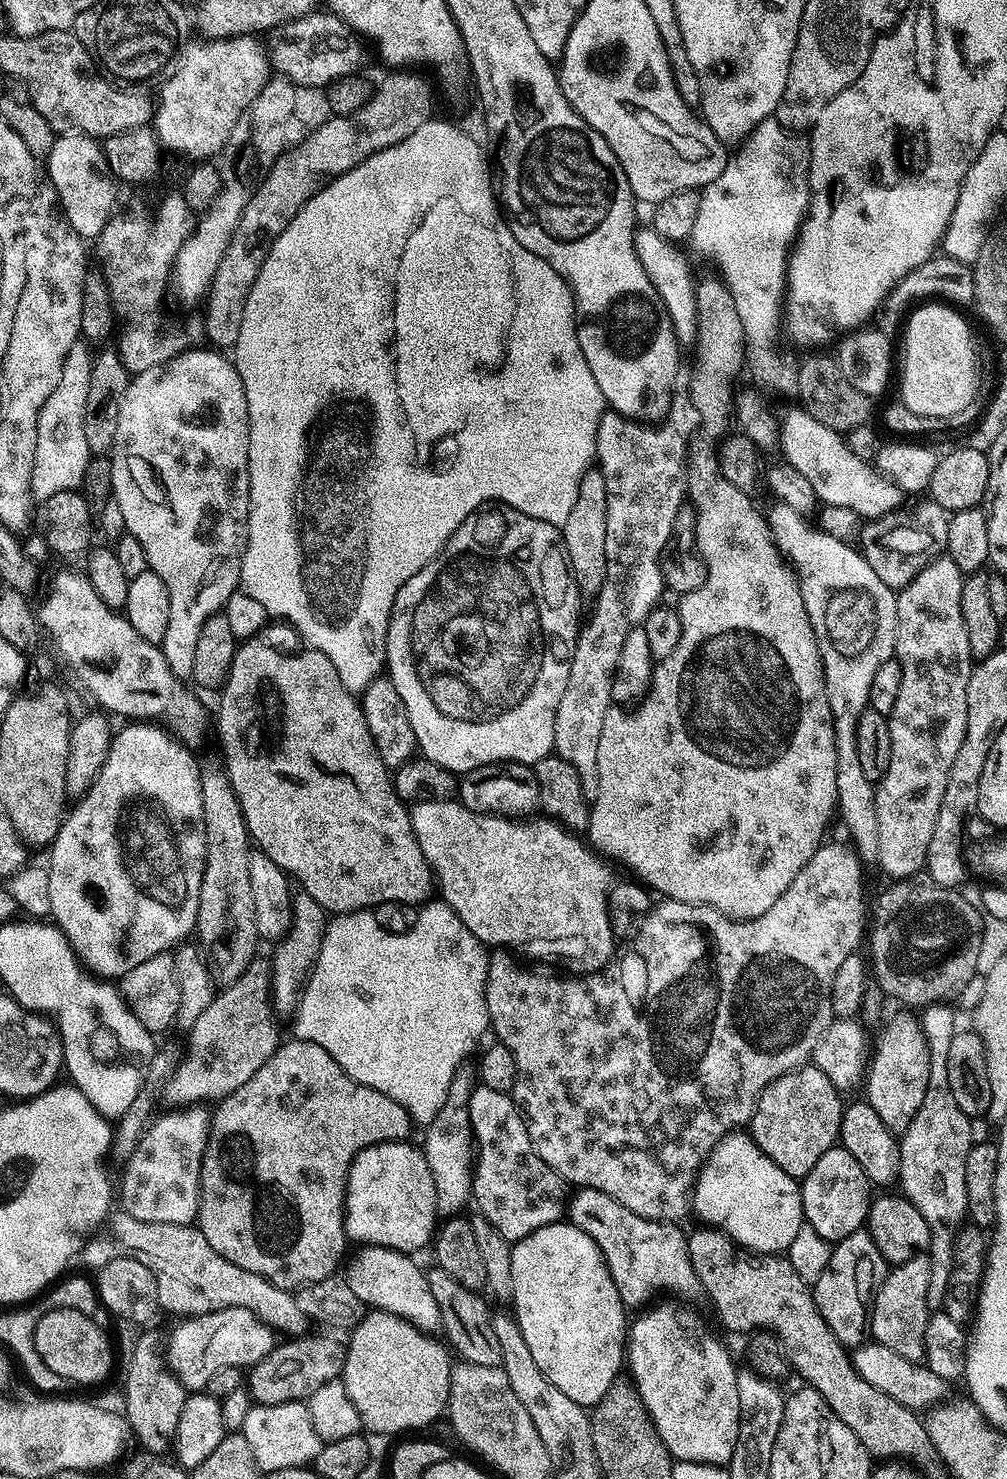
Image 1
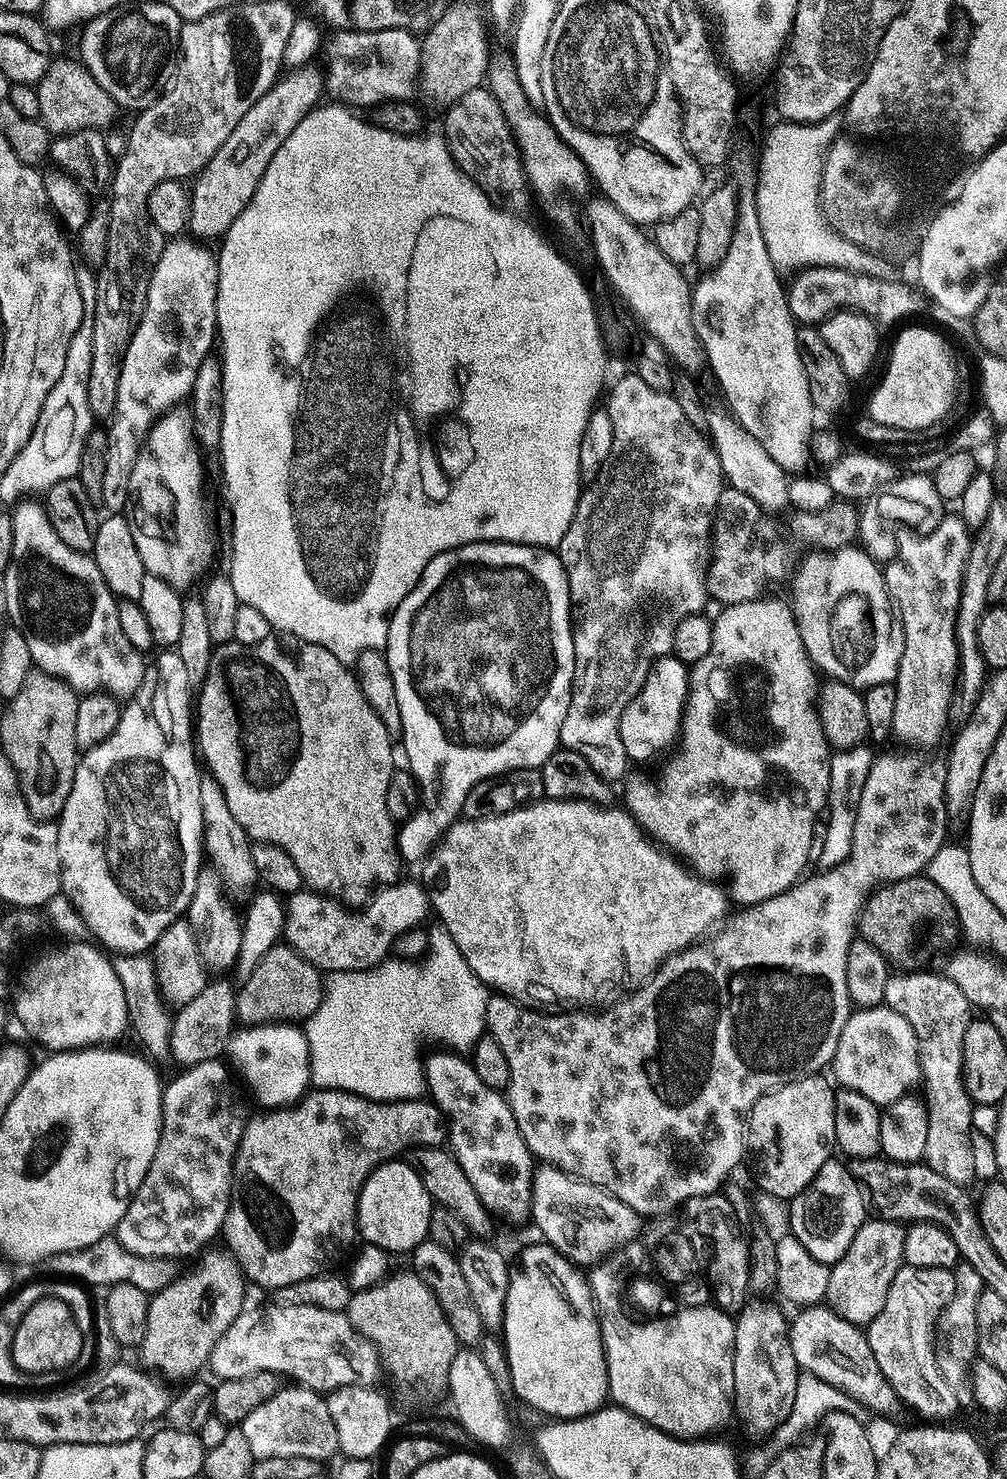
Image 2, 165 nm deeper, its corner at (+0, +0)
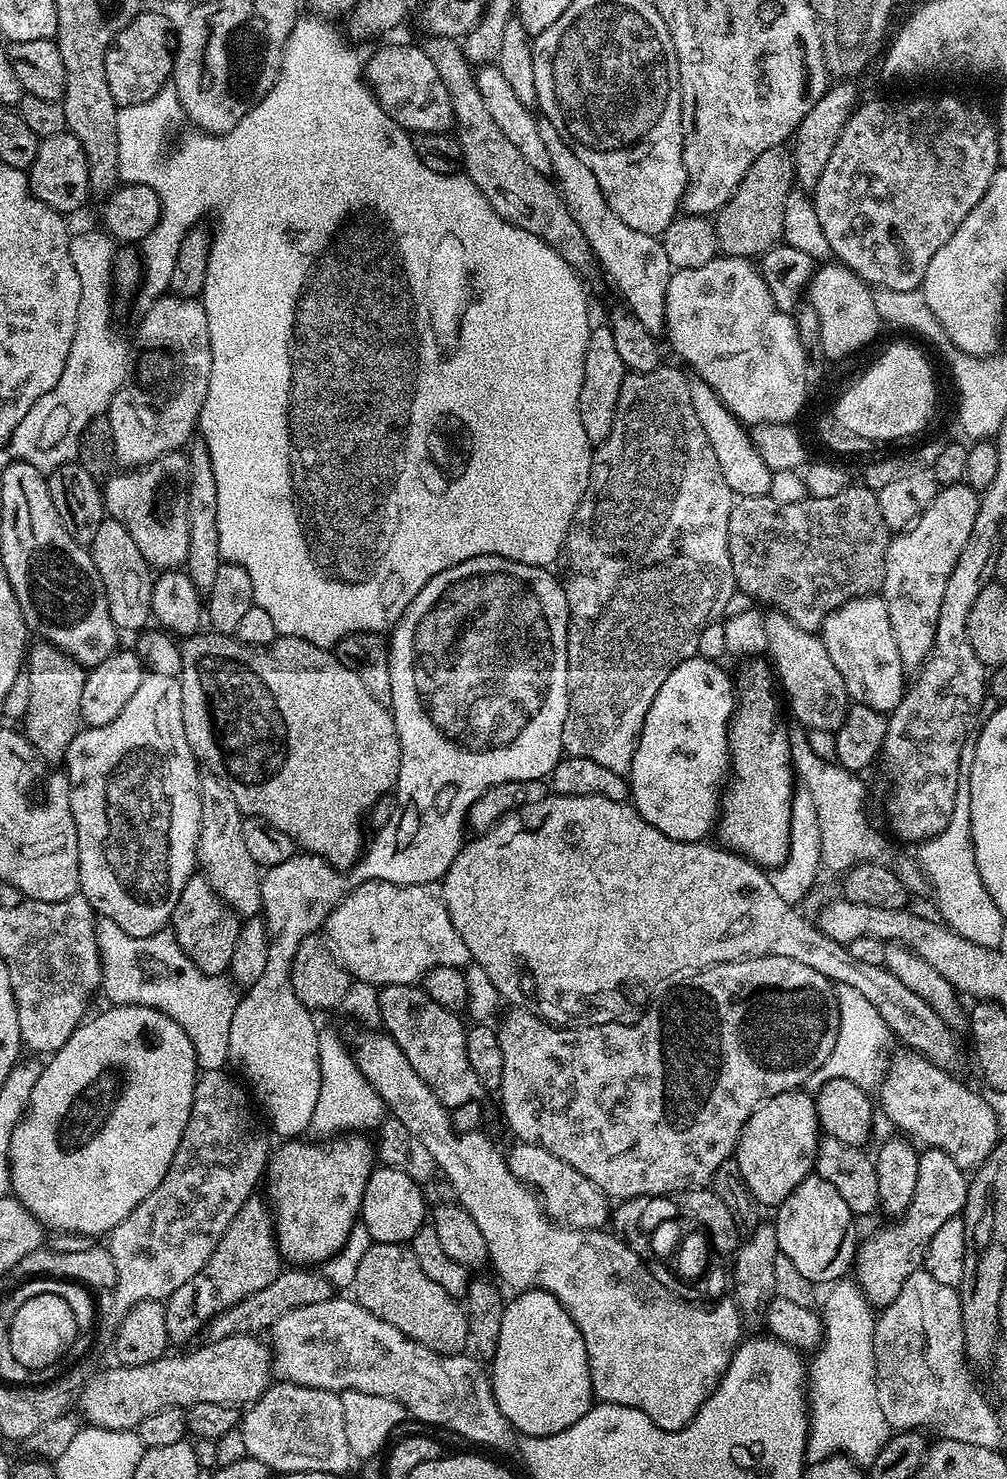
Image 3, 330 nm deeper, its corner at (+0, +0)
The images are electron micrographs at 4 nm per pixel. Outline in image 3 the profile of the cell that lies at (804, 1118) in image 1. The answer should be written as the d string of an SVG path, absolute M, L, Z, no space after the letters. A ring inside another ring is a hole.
M804 1090L763 1100L742 1126L734 1158L750 1194L760 1206L778 1206L813 1171L821 1138L816 1102Z

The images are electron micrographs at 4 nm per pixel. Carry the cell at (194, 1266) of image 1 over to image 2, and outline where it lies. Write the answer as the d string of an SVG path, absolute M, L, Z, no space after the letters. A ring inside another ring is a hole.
M115 1235L104 1236L98 1242L86 1246L82 1250L49 1256L46 1261L46 1267L52 1271L49 1273L55 1274L60 1278L71 1278L73 1281L83 1282L85 1285L104 1284L103 1286L111 1286L113 1284L133 1284L138 1286L138 1290L149 1294L160 1292L170 1281L176 1279L178 1275L176 1264L177 1261L172 1258L157 1258L134 1254L130 1250L126 1250L126 1246L122 1246Z

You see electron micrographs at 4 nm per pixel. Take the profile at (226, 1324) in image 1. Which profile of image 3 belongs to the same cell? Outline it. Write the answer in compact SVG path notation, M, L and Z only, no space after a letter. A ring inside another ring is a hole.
M333 1298L326 1302L314 1302L314 1306L290 1310L272 1323L271 1336L272 1371L281 1381L331 1392L378 1394L401 1404L411 1419L413 1416L424 1424L457 1432L462 1439L469 1440L472 1444L485 1444L488 1448L498 1450L508 1450L512 1446L513 1449L514 1429L502 1410L498 1410L489 1373L485 1369L483 1372L471 1355L441 1356L434 1349L402 1334L402 1330L390 1326L390 1322L382 1322L374 1314L370 1314L370 1310L357 1304L355 1299Z

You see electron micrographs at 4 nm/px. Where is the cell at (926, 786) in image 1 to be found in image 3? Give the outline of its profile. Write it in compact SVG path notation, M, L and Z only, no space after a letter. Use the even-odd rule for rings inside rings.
M966 482L941 487L934 502L926 506L912 527L889 539L882 595L890 614L890 630L894 630L894 642L898 642L905 669L919 669L934 646L946 582L958 563L962 546L966 546L970 538L970 530L974 530L979 505L980 496Z

